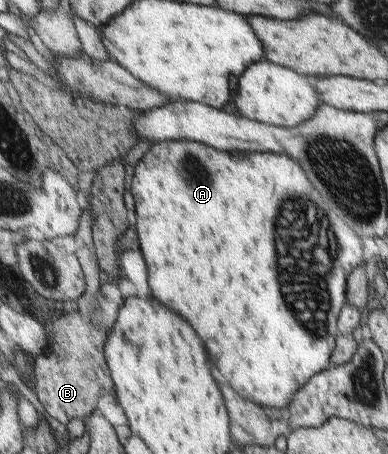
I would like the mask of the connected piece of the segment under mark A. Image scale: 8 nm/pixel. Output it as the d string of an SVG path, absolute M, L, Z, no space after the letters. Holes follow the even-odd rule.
M163 141L153 144L142 156L135 166L134 174L131 194L135 198L136 226L140 246L149 264L151 288L155 296L165 306L185 316L197 328L197 334L201 334L205 340L205 348L209 348L209 356L213 356L215 368L241 394L241 398L246 398L260 407L273 407L285 412L295 392L303 387L313 375L331 366L331 356L336 346L336 320L347 299L348 274L365 263L361 238L357 238L357 234L349 226L345 226L345 222L337 214L333 214L327 208L323 198L317 194L317 190L311 188L309 180L305 180L301 166L293 162L289 156L275 156L275 153L257 154L257 152L231 152L229 154L229 152L213 150L209 148L209 145L197 141ZM295 282L303 282L297 292L295 292Z

